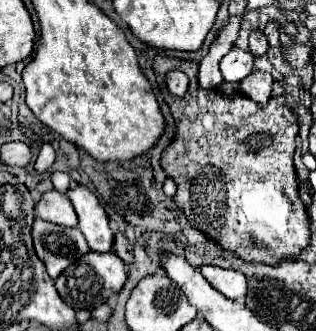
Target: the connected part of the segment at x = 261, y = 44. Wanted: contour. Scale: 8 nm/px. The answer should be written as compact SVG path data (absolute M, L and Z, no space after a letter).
M252 30L250 32L248 44L250 44L250 52L256 54L256 56L264 56L266 50L268 50L268 40L266 40L264 32L260 32L260 30Z

